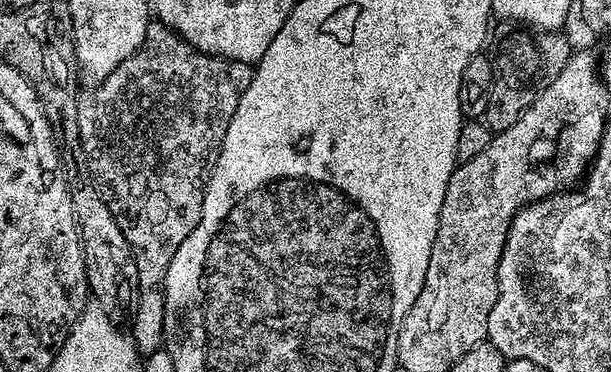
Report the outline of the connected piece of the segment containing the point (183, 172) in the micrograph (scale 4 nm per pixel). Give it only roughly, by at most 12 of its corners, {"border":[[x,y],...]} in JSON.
{"border":[[153,21],[78,96],[95,188],[137,261],[129,334],[164,350],[253,67]]}

